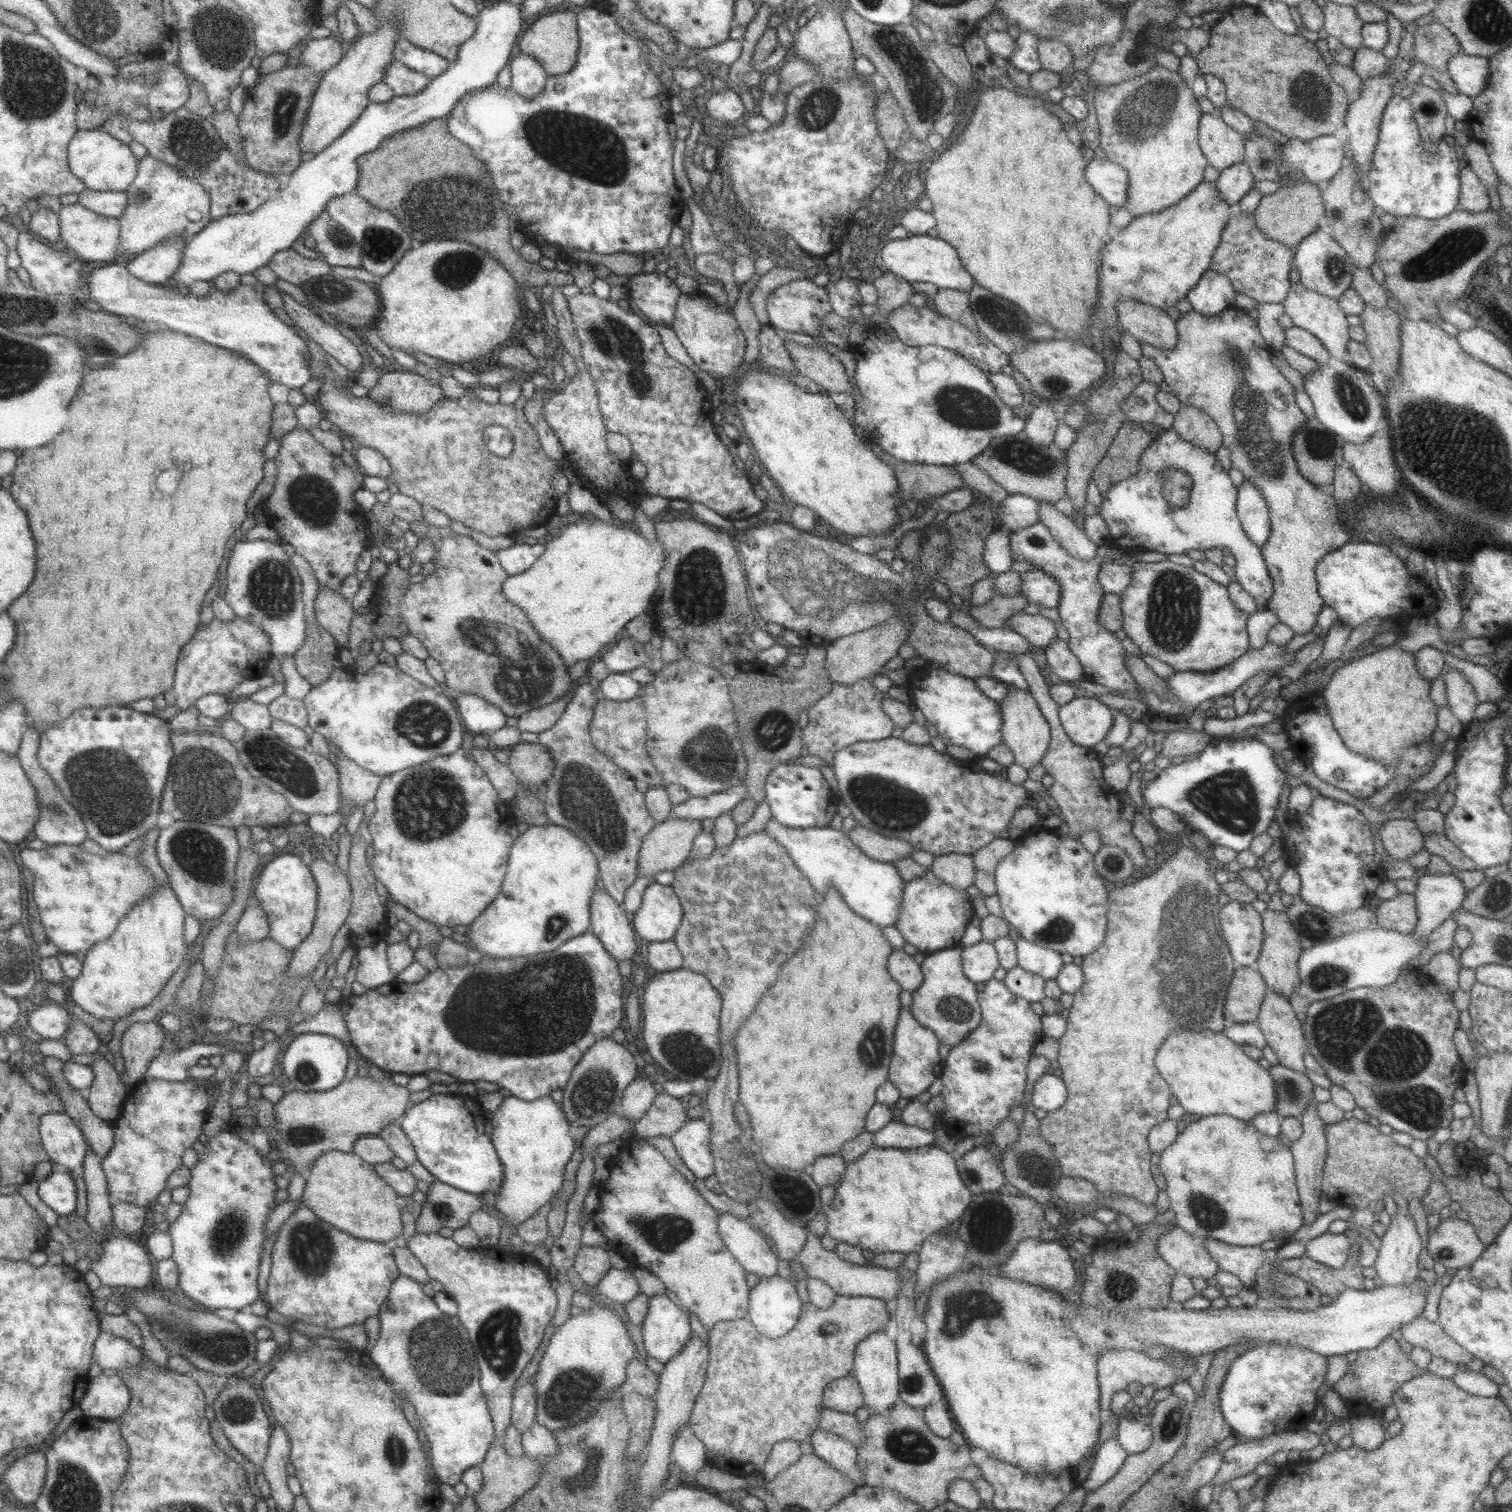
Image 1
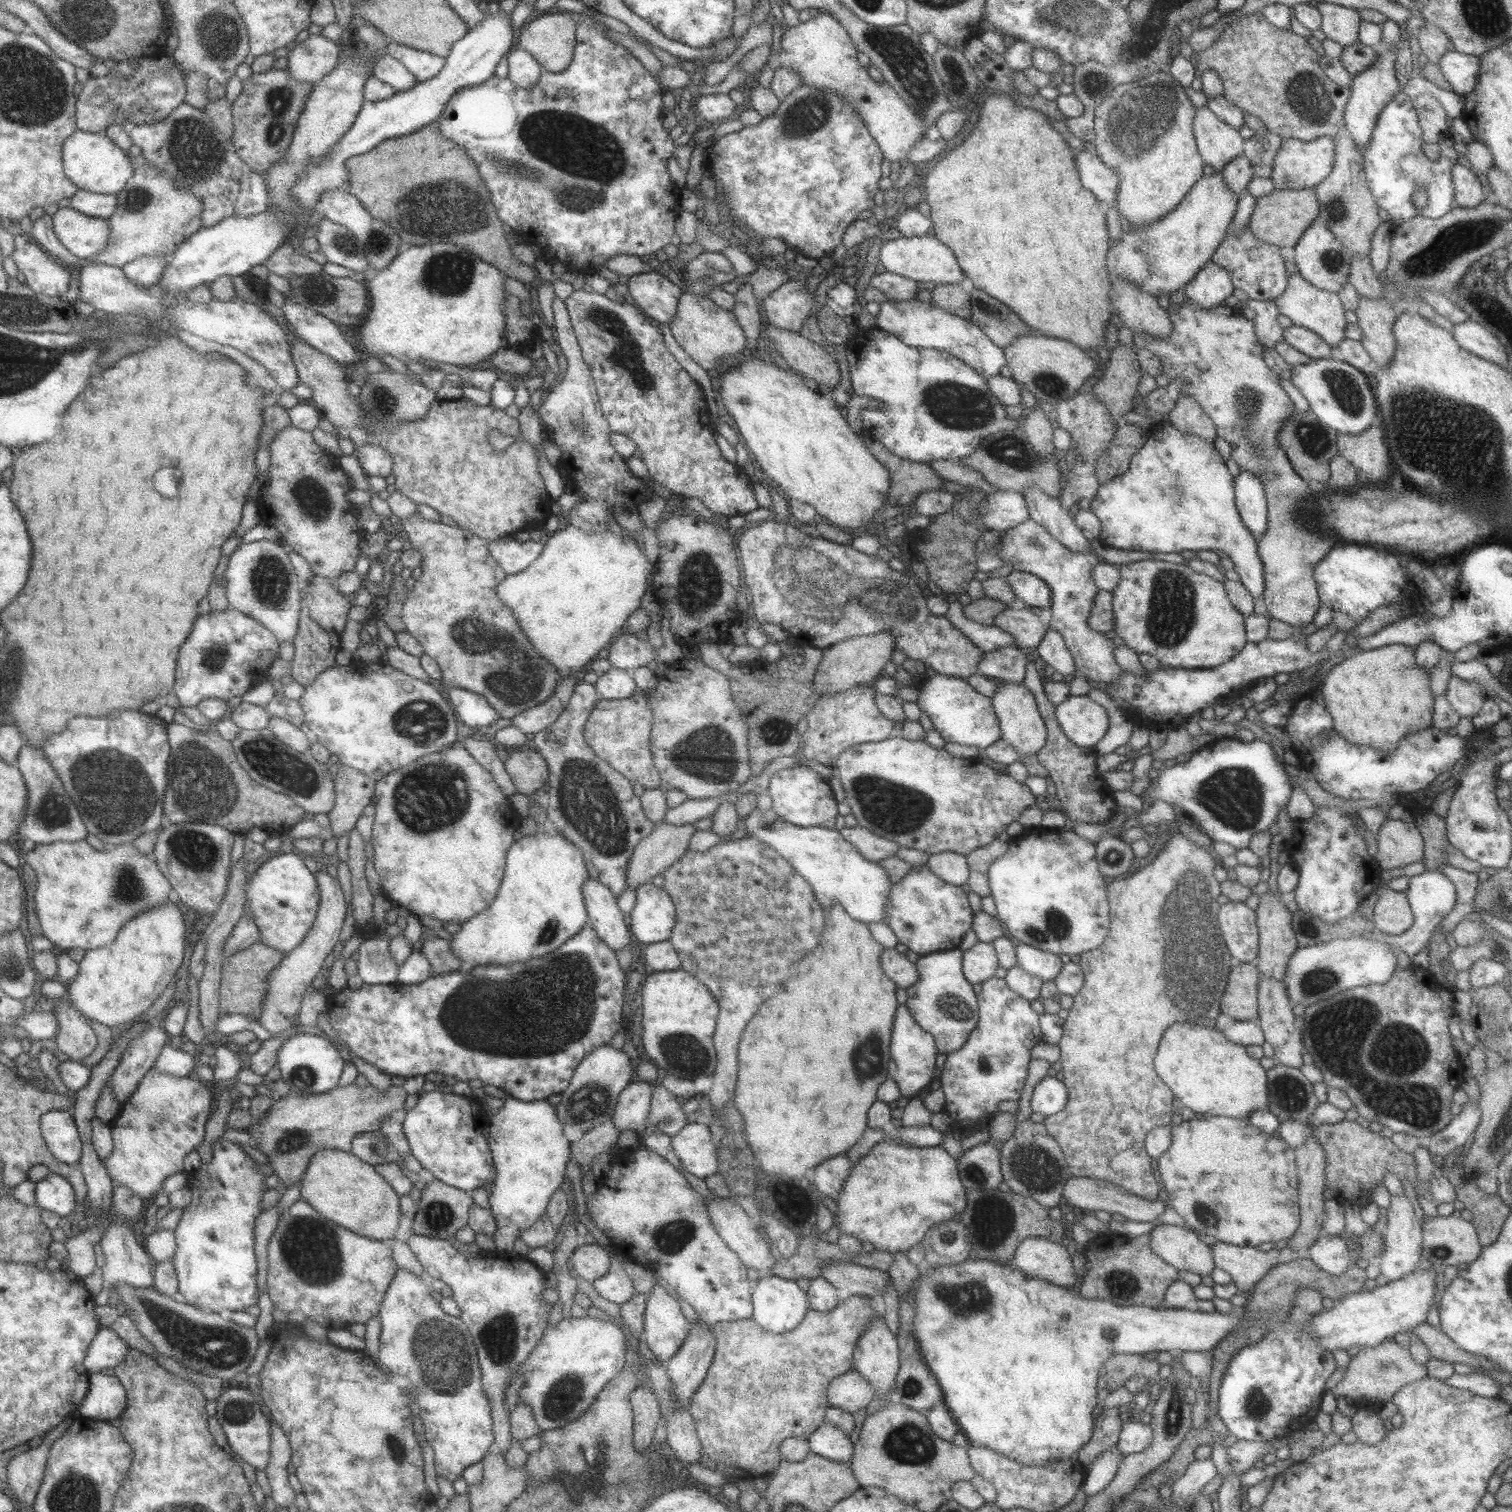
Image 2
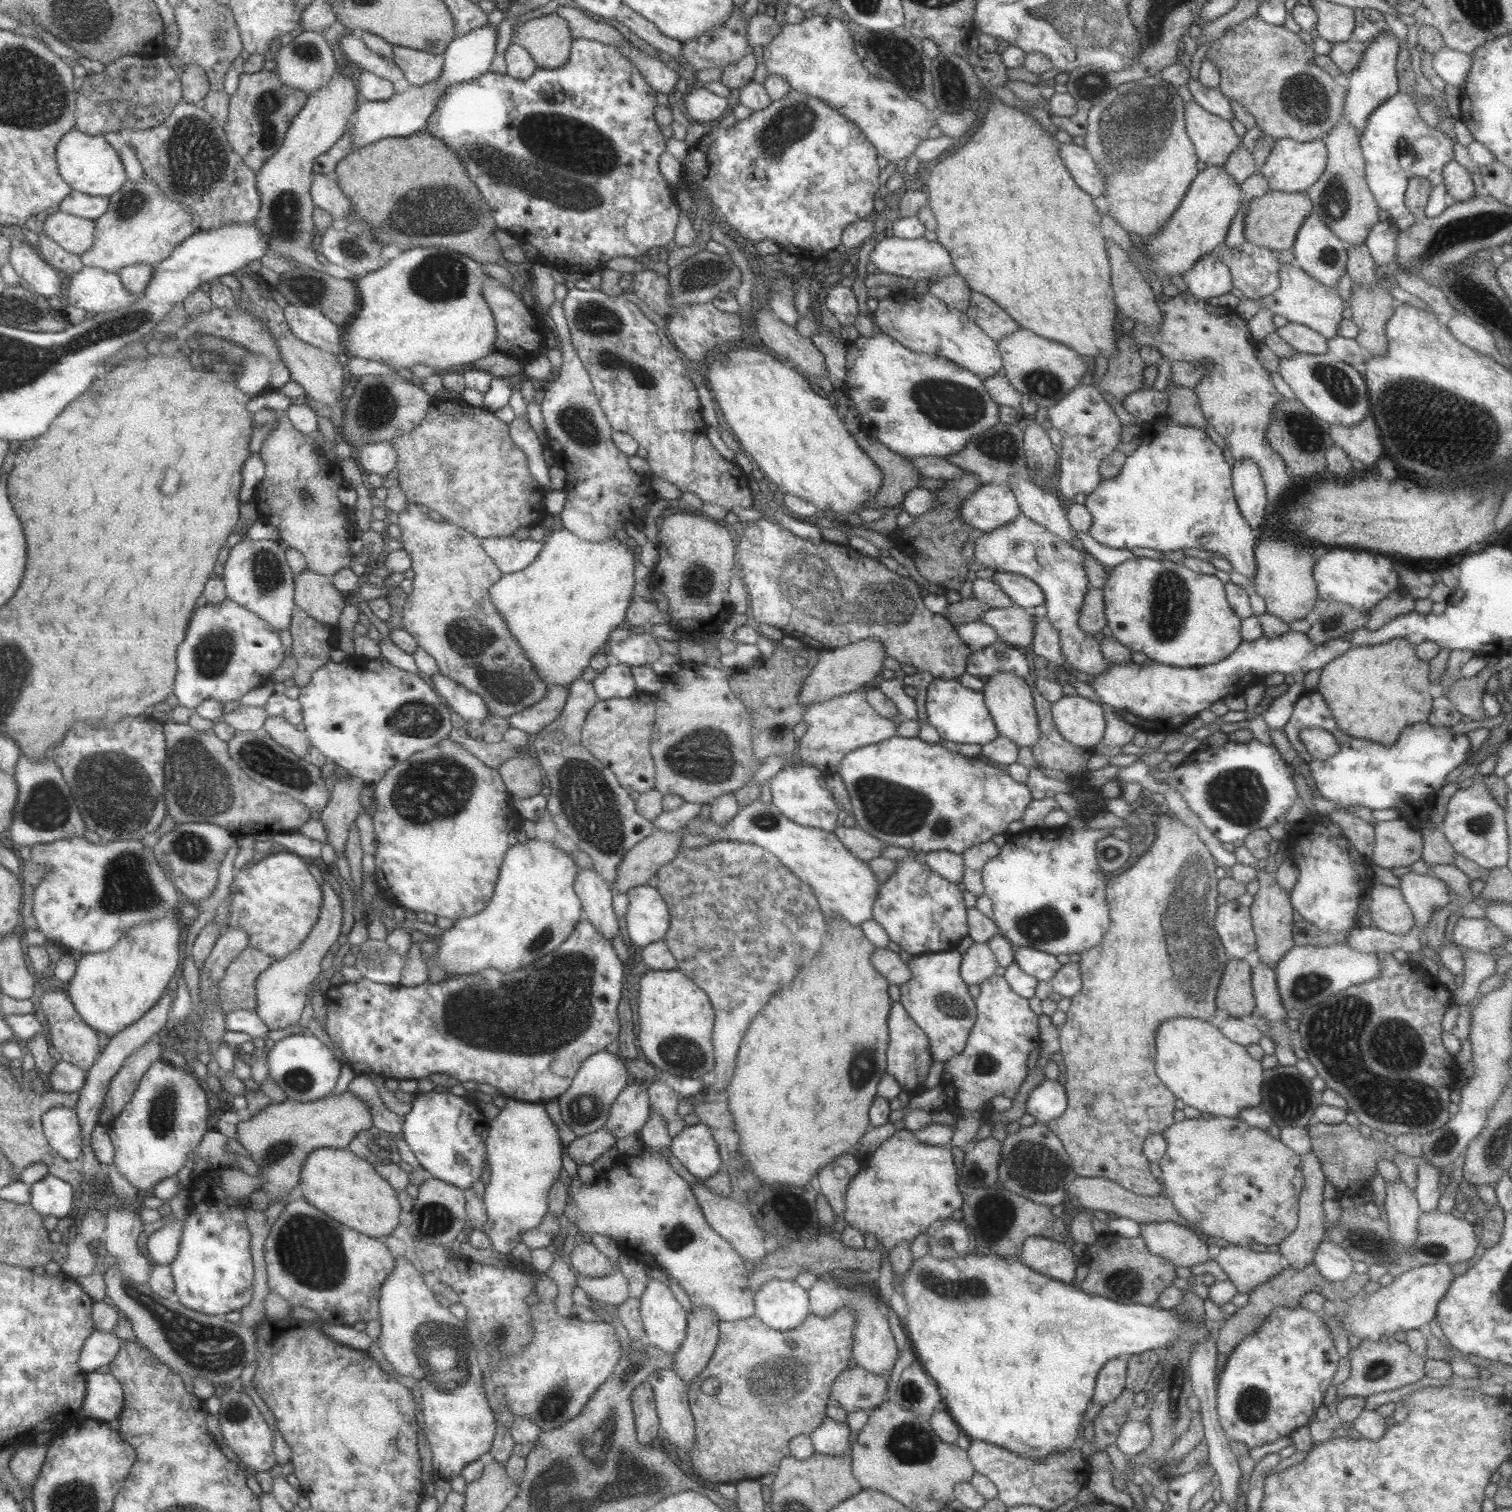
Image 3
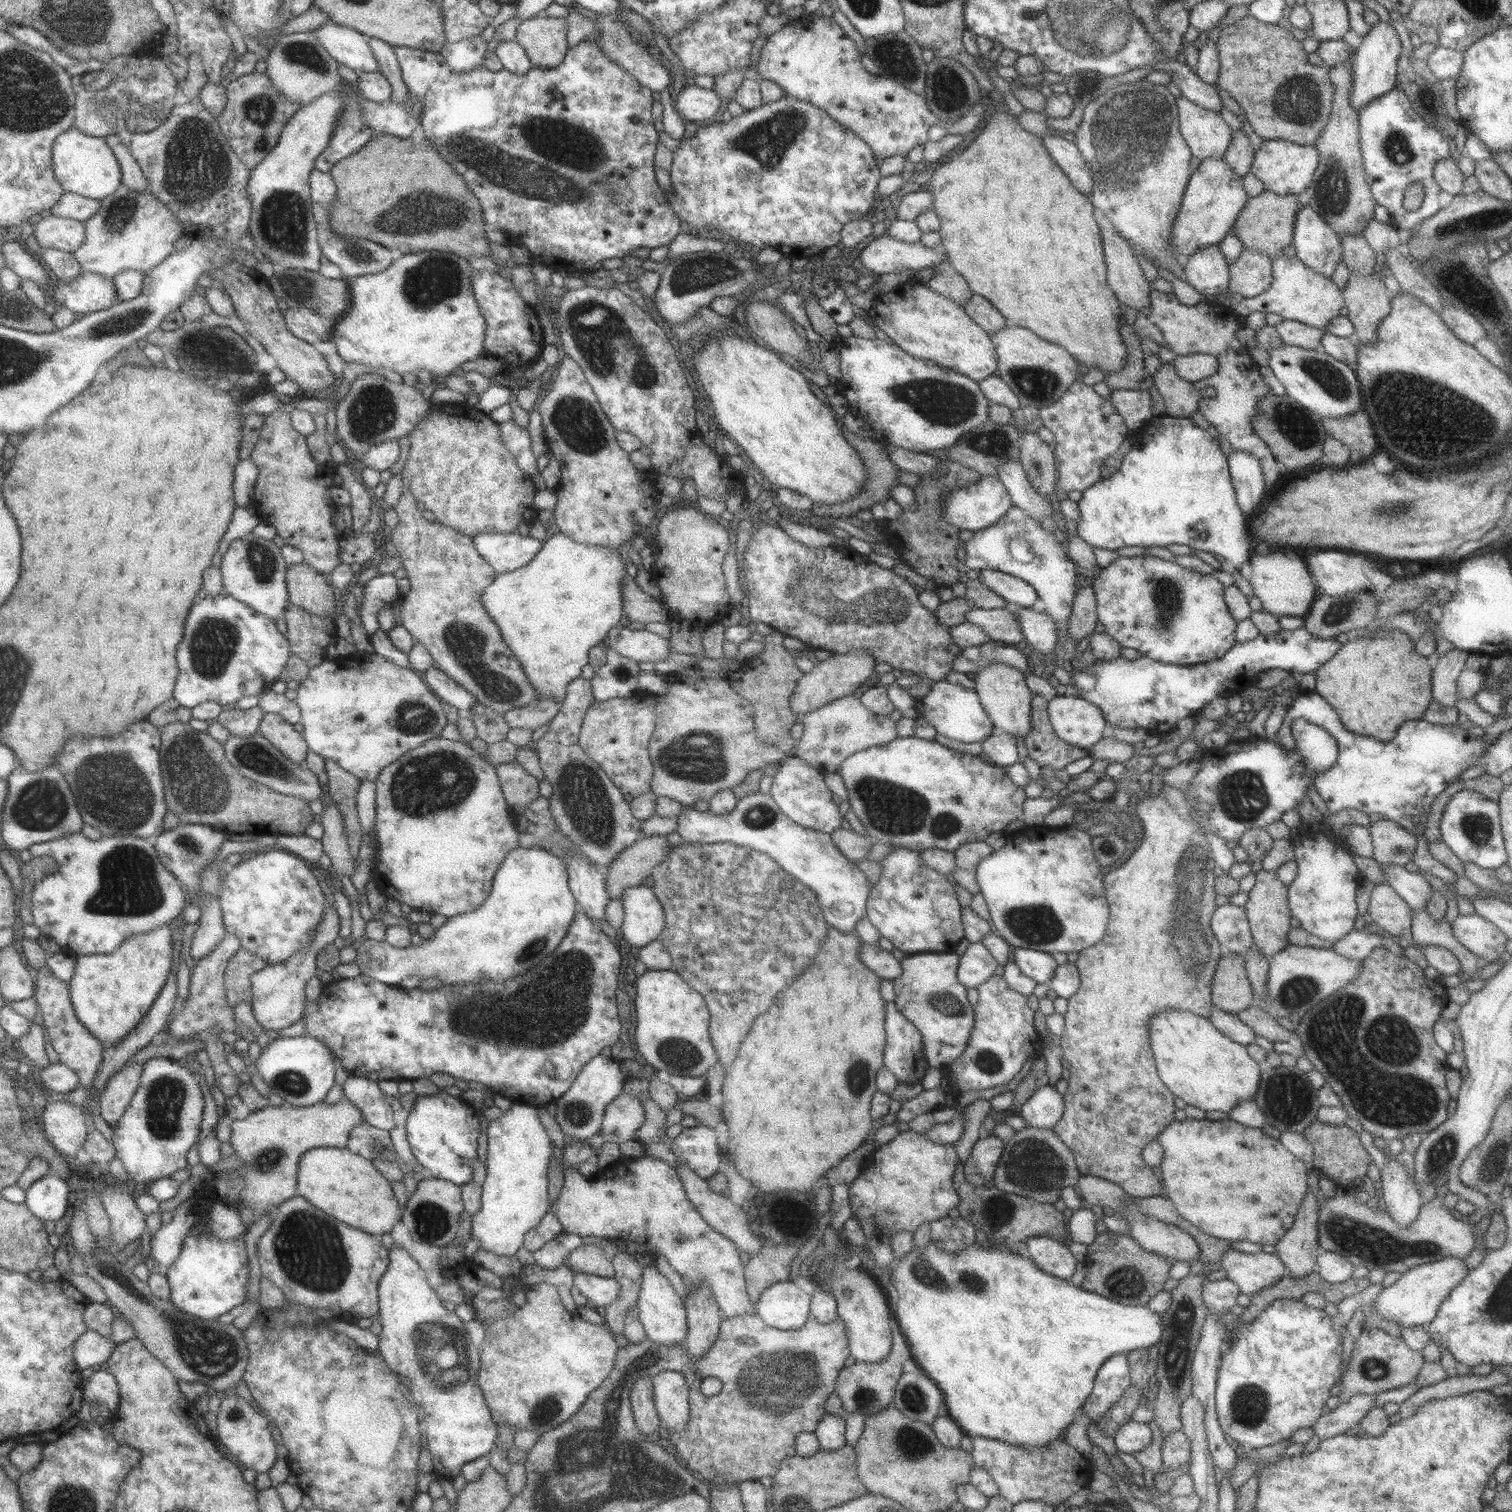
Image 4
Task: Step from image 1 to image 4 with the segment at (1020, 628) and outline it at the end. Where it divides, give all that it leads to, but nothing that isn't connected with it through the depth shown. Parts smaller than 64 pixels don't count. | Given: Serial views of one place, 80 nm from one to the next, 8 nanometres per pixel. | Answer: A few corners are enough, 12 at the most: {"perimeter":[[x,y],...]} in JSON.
{"perimeter":[[973,608],[966,623],[990,641],[1025,641],[1016,613],[1008,608]]}

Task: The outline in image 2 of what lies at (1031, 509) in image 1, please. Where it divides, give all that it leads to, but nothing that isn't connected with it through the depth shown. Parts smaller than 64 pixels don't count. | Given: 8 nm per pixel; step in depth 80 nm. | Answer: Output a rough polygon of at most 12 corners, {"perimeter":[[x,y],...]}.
{"perimeter":[[998,489],[975,508],[990,531],[1029,519],[1022,493]]}

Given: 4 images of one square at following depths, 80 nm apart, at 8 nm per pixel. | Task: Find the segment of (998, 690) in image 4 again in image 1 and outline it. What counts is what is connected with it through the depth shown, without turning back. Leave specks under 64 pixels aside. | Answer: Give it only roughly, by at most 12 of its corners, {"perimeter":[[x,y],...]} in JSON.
{"perimeter":[[1011,687],[1000,703],[1003,742],[1030,770],[1051,728],[1029,691]]}

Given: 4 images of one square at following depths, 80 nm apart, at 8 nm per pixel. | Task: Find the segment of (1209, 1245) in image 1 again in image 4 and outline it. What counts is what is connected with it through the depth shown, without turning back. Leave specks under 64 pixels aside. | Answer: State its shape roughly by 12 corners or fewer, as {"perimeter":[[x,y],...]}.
{"perimeter":[[1230,1249],[1227,1278],[1254,1295],[1290,1275],[1276,1253]]}

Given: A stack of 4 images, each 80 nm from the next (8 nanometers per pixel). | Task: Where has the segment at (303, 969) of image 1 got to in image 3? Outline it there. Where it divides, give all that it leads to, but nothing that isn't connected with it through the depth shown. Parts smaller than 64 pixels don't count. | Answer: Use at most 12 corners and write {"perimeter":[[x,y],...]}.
{"perimeter":[[325,877],[321,919],[258,980],[272,1031],[298,1025],[320,962],[342,934],[342,903]]}

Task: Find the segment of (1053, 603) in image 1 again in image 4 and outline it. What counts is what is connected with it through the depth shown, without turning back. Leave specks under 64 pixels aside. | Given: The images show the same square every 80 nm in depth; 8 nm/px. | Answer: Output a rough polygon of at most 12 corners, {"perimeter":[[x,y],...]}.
{"perimeter":[[990,569],[978,581],[1008,602],[1031,608],[1039,598],[1030,584]]}

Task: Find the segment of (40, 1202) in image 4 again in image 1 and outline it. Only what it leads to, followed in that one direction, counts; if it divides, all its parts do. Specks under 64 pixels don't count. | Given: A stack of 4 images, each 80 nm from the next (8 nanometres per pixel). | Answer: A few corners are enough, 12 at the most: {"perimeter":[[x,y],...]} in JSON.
{"perimeter":[[55,1169],[41,1182],[45,1202],[60,1215],[79,1210],[78,1183]]}

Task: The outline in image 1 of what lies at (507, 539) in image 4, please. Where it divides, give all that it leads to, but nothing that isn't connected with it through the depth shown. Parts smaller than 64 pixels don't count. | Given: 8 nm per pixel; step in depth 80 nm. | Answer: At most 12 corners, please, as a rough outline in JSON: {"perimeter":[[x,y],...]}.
{"perimeter":[[545,540],[498,550],[502,569],[514,576],[532,568]]}

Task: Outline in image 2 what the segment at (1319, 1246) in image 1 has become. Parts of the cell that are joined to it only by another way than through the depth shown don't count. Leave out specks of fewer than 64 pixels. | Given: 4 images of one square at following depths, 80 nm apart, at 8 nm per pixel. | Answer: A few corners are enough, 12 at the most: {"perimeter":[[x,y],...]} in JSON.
{"perimeter":[[1320,1236],[1308,1258],[1342,1276],[1353,1264],[1345,1238]]}

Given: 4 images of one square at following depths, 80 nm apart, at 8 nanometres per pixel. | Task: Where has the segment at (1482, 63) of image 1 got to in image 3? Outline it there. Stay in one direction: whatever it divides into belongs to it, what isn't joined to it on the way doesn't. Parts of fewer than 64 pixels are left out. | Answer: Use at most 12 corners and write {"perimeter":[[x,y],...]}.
{"perimeter":[[1446,46],[1433,55],[1442,80],[1461,91],[1470,72],[1468,53]]}

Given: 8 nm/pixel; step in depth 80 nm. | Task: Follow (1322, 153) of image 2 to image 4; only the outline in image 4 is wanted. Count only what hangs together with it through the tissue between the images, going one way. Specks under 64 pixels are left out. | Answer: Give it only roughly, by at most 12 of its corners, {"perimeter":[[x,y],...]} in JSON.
{"perimeter":[[1265,140],[1250,173],[1266,191],[1298,195],[1311,185],[1314,144]]}

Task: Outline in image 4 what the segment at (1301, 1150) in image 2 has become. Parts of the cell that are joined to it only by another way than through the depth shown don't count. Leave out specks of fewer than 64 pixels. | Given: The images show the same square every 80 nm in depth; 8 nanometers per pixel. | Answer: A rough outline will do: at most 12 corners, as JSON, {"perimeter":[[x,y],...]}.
{"perimeter":[[1308,1191],[1275,1253],[1292,1277],[1319,1268],[1319,1203]]}

